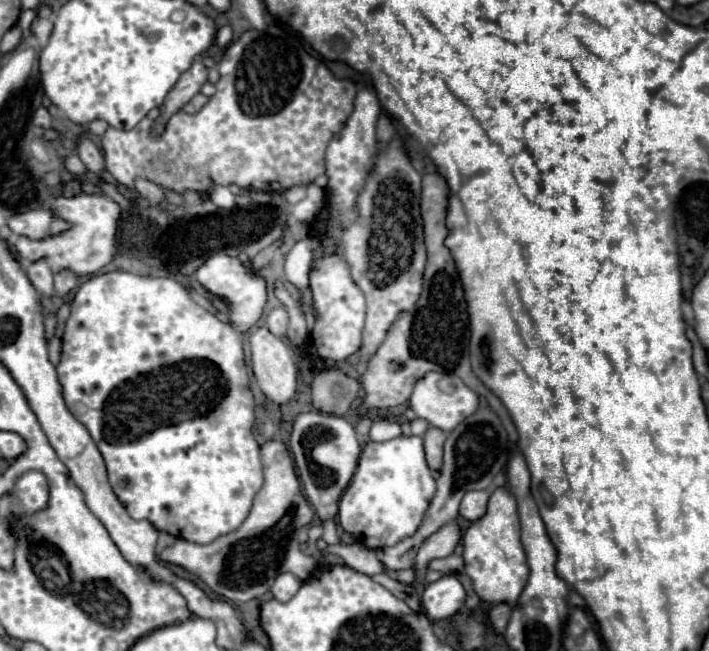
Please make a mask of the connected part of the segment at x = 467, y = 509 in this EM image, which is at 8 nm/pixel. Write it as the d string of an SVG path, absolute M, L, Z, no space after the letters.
M468 491L460 503L460 515L466 521L476 521L486 513L490 493L488 491Z

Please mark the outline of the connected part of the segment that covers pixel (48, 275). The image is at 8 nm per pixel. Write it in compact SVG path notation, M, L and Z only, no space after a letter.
M42 257L40 261L32 261L26 265L26 275L36 287L40 295L52 295L54 293L54 279L52 279L52 269L46 263L48 259Z

